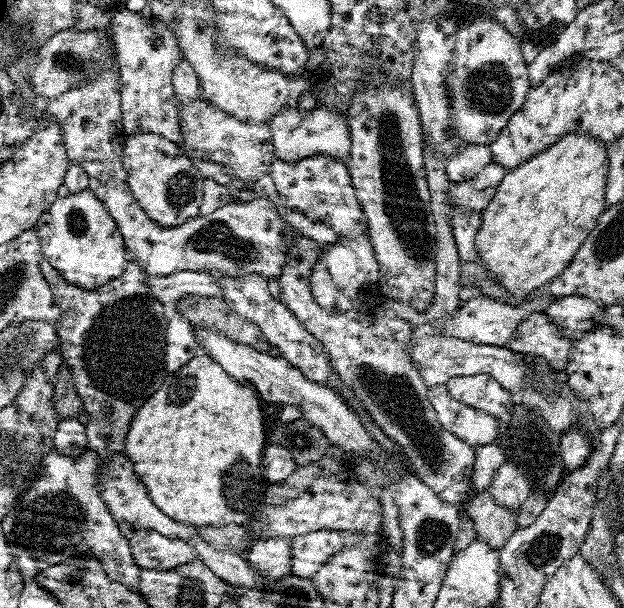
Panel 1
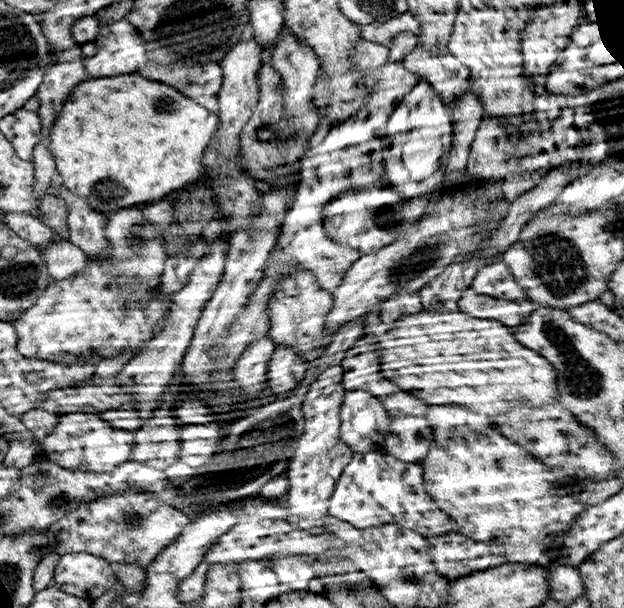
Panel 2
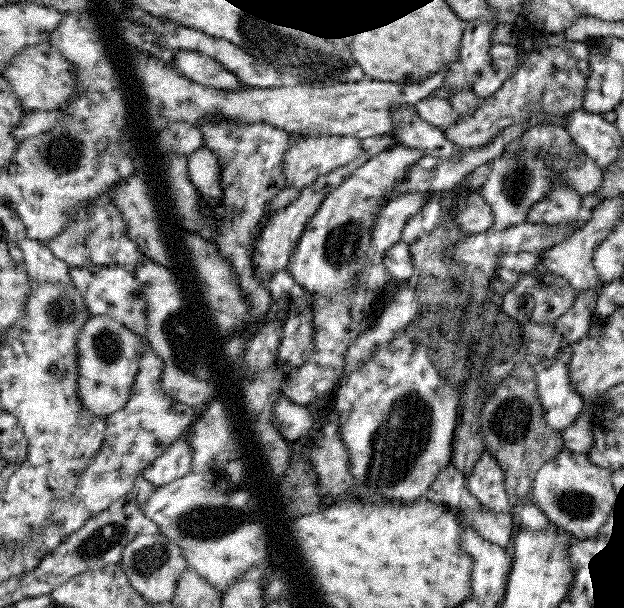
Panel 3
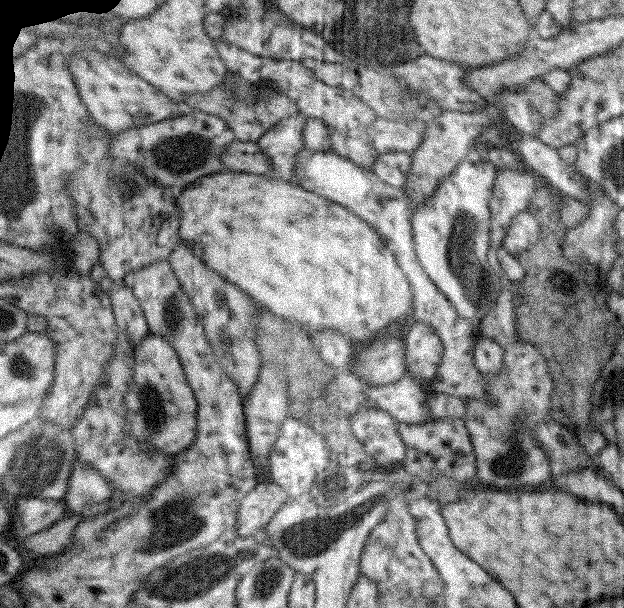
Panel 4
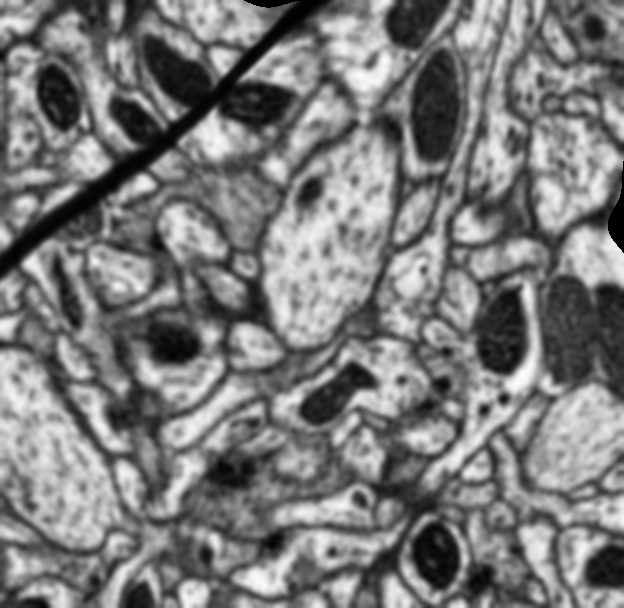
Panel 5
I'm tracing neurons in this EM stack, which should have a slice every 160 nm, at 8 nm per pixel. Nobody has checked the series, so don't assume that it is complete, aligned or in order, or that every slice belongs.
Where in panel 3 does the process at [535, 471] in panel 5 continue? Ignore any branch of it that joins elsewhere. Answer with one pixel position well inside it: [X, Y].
[407, 38]

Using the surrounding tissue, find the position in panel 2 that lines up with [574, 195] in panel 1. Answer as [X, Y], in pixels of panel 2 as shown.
[509, 394]

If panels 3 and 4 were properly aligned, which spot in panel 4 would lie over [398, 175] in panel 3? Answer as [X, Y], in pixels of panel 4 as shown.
[492, 167]

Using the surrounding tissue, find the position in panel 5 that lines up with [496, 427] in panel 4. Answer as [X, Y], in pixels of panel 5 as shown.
[171, 424]

